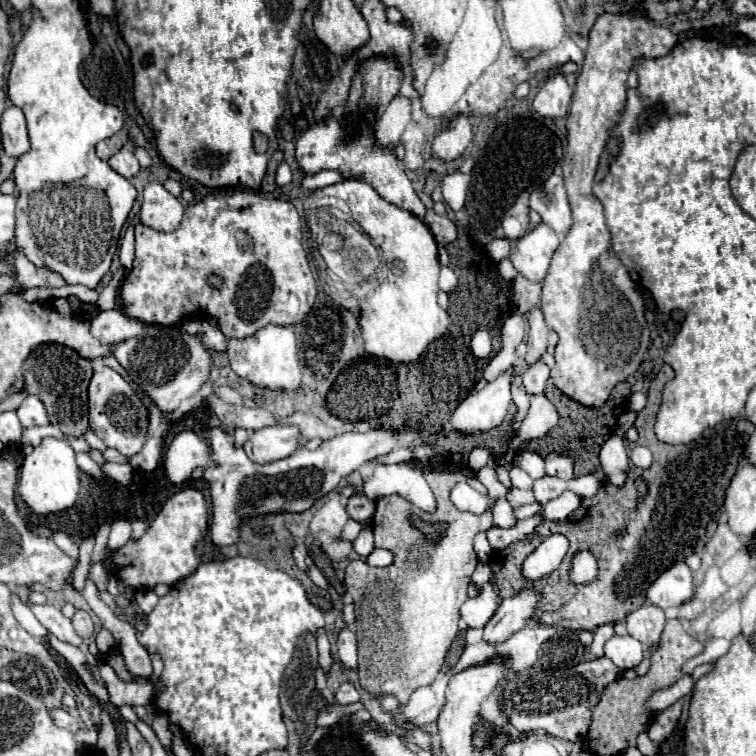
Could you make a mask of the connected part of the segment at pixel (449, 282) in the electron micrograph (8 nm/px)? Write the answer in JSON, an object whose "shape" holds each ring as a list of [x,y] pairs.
{"shape":[[[444,266],[440,270],[440,290],[446,292],[446,294],[450,294],[450,292],[454,294],[456,288],[458,288],[458,276],[454,274],[454,270],[450,270],[448,266]]]}

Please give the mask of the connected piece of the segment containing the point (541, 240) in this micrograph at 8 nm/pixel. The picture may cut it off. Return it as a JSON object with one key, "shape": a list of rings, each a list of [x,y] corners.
{"shape":[[[540,224],[538,228],[514,242],[510,260],[514,262],[516,270],[528,280],[542,282],[548,272],[552,254],[558,250],[558,246],[560,238],[556,236],[556,232],[546,224]]]}

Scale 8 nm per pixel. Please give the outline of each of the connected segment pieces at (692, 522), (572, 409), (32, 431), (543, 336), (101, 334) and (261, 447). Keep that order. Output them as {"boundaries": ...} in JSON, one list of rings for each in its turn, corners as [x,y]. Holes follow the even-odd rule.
{"boundaries":[[[[664,364],[658,376],[652,380],[648,390],[648,404],[642,412],[638,412],[634,424],[638,426],[640,432],[638,446],[650,444],[654,462],[648,470],[640,470],[634,464],[630,466],[632,480],[628,484],[632,484],[638,476],[642,476],[648,484],[648,494],[642,498],[642,502],[634,498],[632,502],[634,506],[630,508],[634,514],[626,516],[626,524],[618,524],[612,528],[598,526],[598,522],[588,512],[582,514],[580,508],[580,512],[572,514],[572,518],[554,522],[554,528],[542,528],[542,534],[538,534],[540,538],[550,534],[564,534],[570,540],[570,550],[558,568],[548,578],[542,578],[538,584],[537,582],[536,584],[519,583],[521,582],[519,575],[522,575],[520,566],[535,550],[531,541],[519,541],[492,554],[490,568],[500,588],[498,596],[512,598],[526,588],[536,588],[540,592],[542,598],[532,616],[534,624],[560,626],[566,630],[596,630],[602,624],[622,622],[628,616],[628,612],[634,612],[644,604],[648,586],[662,572],[666,572],[676,562],[682,562],[692,552],[704,548],[706,544],[704,532],[708,532],[708,526],[710,526],[710,534],[714,532],[716,516],[722,512],[724,506],[726,486],[730,484],[738,468],[736,462],[742,458],[742,448],[750,438],[754,426],[746,418],[732,418],[714,428],[706,428],[706,432],[688,446],[672,446],[660,442],[654,434],[654,422],[656,422],[656,412],[662,404],[662,390],[666,382],[670,382],[672,378],[674,378],[672,366]],[[580,548],[590,550],[600,566],[596,582],[588,586],[576,586],[568,578],[570,558]]],[[[548,382],[548,398],[556,404],[556,410],[558,410],[558,426],[552,428],[552,432],[548,432],[544,438],[538,438],[538,440],[530,440],[530,442],[524,442],[520,446],[520,450],[532,450],[532,452],[538,452],[538,456],[546,458],[550,452],[566,452],[572,456],[574,460],[574,468],[576,472],[580,470],[582,476],[584,474],[594,474],[598,476],[600,480],[604,478],[602,472],[600,472],[600,462],[598,462],[598,452],[600,452],[600,446],[602,442],[614,434],[614,428],[616,428],[616,418],[620,416],[620,412],[624,410],[622,404],[626,404],[626,400],[618,394],[612,394],[612,398],[602,406],[602,408],[588,408],[588,406],[582,406],[574,400],[570,400],[564,392],[560,392],[552,382]]],[[[46,424],[46,426],[24,428],[24,432],[22,432],[22,442],[32,444],[32,446],[38,446],[38,444],[40,444],[44,438],[48,438],[48,436],[52,436],[52,438],[64,438],[64,434],[62,434],[58,428],[54,428],[52,424]]],[[[534,308],[528,312],[528,336],[526,336],[526,344],[528,344],[528,354],[526,354],[526,362],[532,364],[534,360],[540,360],[540,356],[546,352],[548,346],[548,326],[544,322],[544,316],[540,312],[540,308]]],[[[120,308],[106,310],[90,318],[90,334],[106,346],[116,346],[142,332],[144,324],[140,320],[128,318]]],[[[284,424],[284,426],[266,426],[254,430],[244,448],[250,460],[266,464],[290,456],[300,446],[300,442],[302,442],[300,428]]]]}

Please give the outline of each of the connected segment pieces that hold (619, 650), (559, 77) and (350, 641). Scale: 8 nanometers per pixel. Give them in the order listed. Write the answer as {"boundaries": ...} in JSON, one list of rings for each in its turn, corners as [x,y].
{"boundaries":[[[[612,636],[606,642],[604,656],[610,658],[620,670],[636,668],[644,658],[642,644],[632,636]]],[[[556,74],[546,80],[534,98],[534,110],[546,118],[562,118],[568,114],[572,98],[572,88],[568,86],[564,74]]],[[[350,628],[338,634],[338,660],[344,668],[356,670],[356,634]]]]}

